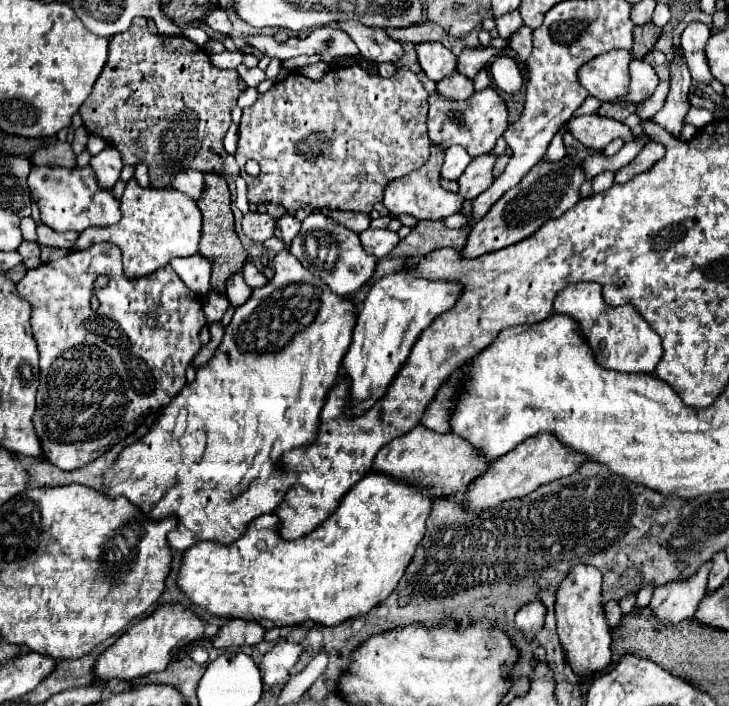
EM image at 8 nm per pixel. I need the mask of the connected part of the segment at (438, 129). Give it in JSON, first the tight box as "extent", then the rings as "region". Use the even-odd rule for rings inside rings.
{"extent":[428,87,508,157],"region":[[[486,87],[482,91],[474,91],[464,101],[446,99],[438,91],[434,91],[428,97],[428,107],[430,107],[428,109],[430,141],[442,149],[448,149],[452,145],[462,145],[470,157],[478,157],[478,155],[492,151],[496,145],[496,139],[502,137],[502,133],[508,127],[506,103],[500,99],[500,95],[492,87]]]}

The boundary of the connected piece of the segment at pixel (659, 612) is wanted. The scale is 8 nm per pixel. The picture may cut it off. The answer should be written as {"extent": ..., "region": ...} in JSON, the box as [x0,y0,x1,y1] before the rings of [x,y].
{"extent":[648,565,708,625],"region":[[[702,565],[696,575],[686,581],[674,581],[660,589],[654,589],[654,595],[648,603],[656,619],[664,625],[680,623],[694,615],[698,603],[706,593],[706,579],[708,579],[708,565]]]}

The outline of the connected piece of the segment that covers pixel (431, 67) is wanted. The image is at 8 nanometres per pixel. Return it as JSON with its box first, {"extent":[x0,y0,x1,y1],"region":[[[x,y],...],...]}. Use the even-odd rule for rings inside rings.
{"extent":[416,43,456,81],"region":[[[420,43],[416,45],[420,67],[432,81],[440,81],[456,71],[456,55],[442,43]]]}

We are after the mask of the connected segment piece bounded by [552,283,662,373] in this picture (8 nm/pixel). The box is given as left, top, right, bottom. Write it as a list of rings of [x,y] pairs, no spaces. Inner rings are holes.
[[[574,283],[564,287],[564,291],[556,295],[552,311],[556,315],[568,315],[578,323],[578,333],[588,341],[596,361],[606,369],[622,373],[654,373],[656,363],[662,359],[662,339],[632,305],[608,307],[598,283]]]

